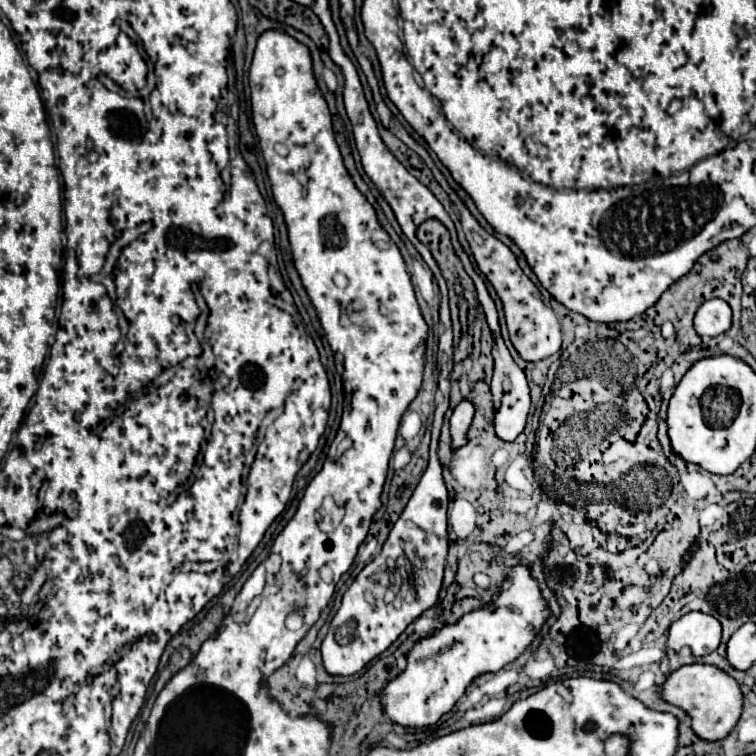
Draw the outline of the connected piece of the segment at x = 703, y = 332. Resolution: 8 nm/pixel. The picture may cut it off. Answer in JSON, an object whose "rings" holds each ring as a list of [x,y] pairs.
{"rings":[[[721,298],[707,300],[699,306],[693,324],[695,324],[695,332],[701,338],[725,334],[731,328],[731,308]]]}

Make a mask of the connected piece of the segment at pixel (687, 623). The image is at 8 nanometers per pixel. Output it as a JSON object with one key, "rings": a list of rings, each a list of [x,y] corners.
{"rings":[[[689,612],[685,616],[681,616],[679,620],[675,620],[669,628],[669,640],[667,640],[667,648],[671,648],[673,652],[679,652],[683,646],[689,646],[693,656],[707,656],[713,650],[717,650],[721,642],[721,624],[703,612]]]}

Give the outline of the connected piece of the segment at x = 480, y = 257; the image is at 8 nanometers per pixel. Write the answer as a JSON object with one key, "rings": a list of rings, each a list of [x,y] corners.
{"rings":[[[351,29],[347,31],[346,35],[354,55],[358,60],[359,66],[361,66],[361,70],[365,72],[367,82],[369,82],[369,86],[371,86],[373,100],[375,100],[375,106],[377,106],[377,114],[379,114],[379,118],[381,118],[381,124],[383,124],[387,130],[391,130],[399,140],[403,140],[411,150],[415,150],[415,152],[421,156],[421,160],[429,166],[429,170],[433,172],[436,181],[443,190],[449,194],[451,202],[457,206],[457,210],[459,210],[459,214],[461,214],[463,232],[465,232],[465,238],[467,238],[467,242],[469,242],[469,246],[471,246],[471,252],[473,252],[473,256],[475,256],[475,262],[477,262],[479,270],[485,274],[485,278],[493,284],[497,296],[499,296],[501,302],[503,302],[505,320],[507,320],[507,330],[509,330],[509,338],[511,338],[515,350],[517,350],[519,356],[521,356],[523,360],[527,360],[527,362],[539,362],[539,360],[543,360],[543,358],[553,356],[553,354],[559,352],[559,348],[561,348],[561,332],[559,332],[559,324],[557,324],[557,318],[555,318],[551,306],[545,306],[545,304],[543,304],[541,292],[539,292],[537,286],[523,274],[523,270],[519,268],[519,264],[517,264],[513,252],[511,252],[501,240],[497,240],[495,236],[491,236],[491,234],[489,234],[489,232],[471,216],[471,212],[463,206],[463,202],[461,202],[459,196],[453,192],[453,189],[449,186],[441,171],[437,170],[437,166],[435,166],[433,160],[429,158],[427,150],[425,150],[423,146],[419,146],[419,144],[405,132],[405,128],[399,124],[399,120],[391,114],[391,110],[385,106],[385,102],[383,102],[383,98],[381,98],[379,86],[377,86],[377,78],[375,78],[375,74],[373,74],[373,66],[371,66],[371,62],[369,62],[369,60],[360,52],[357,32]]]}

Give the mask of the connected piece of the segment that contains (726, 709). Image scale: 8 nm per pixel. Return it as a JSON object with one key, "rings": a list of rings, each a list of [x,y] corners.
{"rings":[[[707,664],[681,666],[679,670],[671,672],[661,688],[661,698],[685,710],[691,718],[691,730],[707,742],[723,740],[735,728],[743,708],[743,694],[737,682],[723,670]]]}

